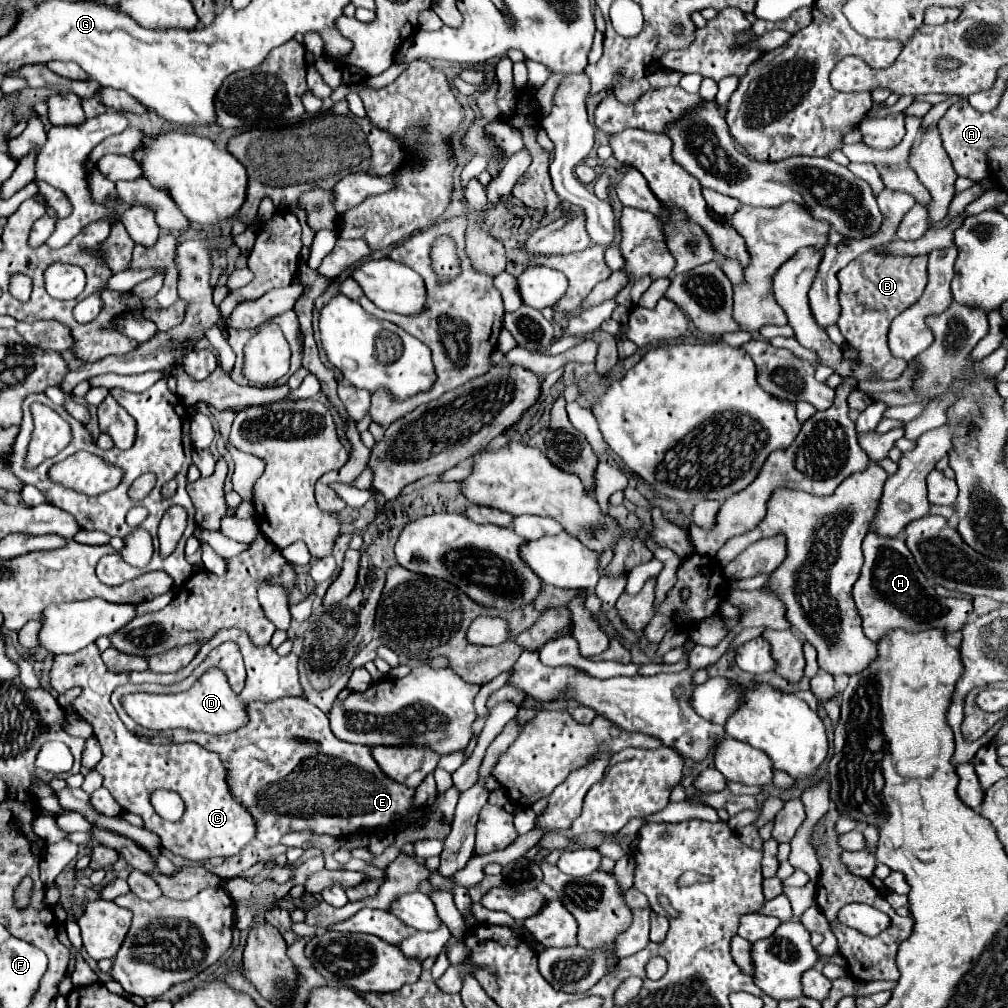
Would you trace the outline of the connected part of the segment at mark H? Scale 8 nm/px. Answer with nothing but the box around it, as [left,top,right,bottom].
[854,531,972,641]

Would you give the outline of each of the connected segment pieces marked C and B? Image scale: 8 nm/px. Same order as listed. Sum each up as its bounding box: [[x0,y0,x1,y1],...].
[[50,645,256,861],[838,247,928,379]]

